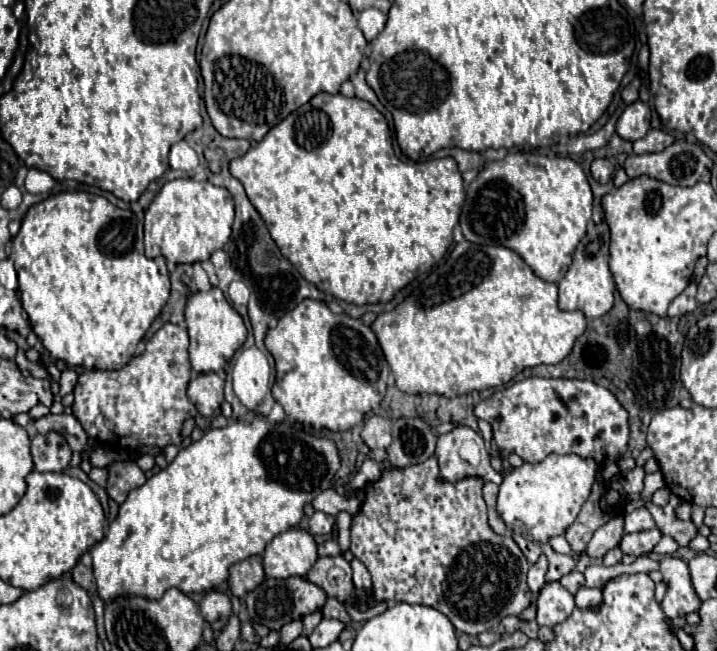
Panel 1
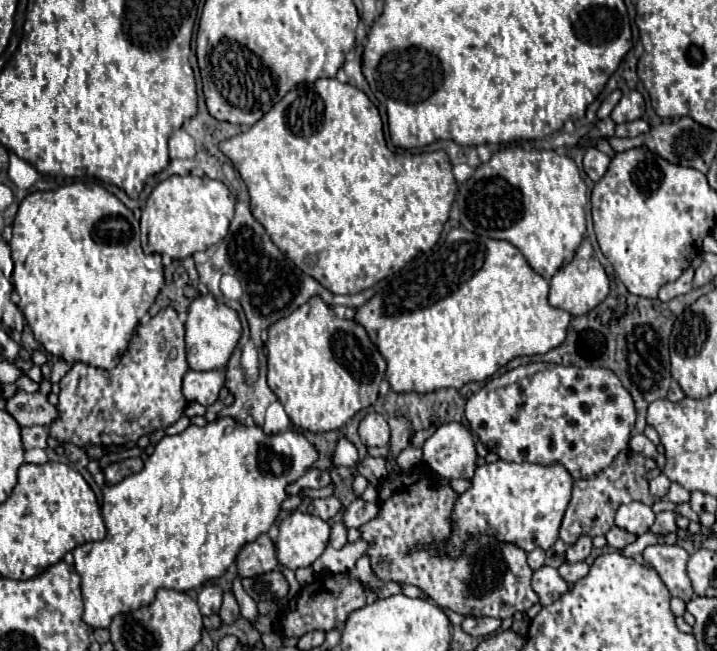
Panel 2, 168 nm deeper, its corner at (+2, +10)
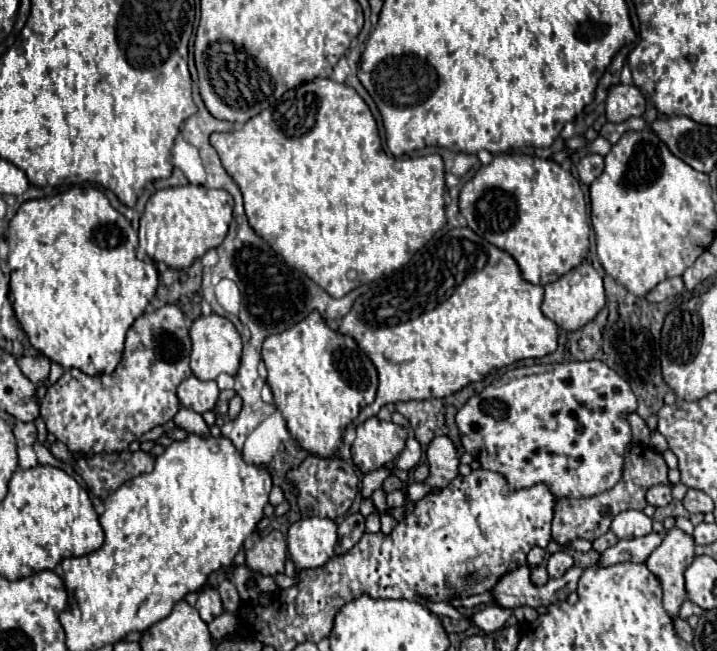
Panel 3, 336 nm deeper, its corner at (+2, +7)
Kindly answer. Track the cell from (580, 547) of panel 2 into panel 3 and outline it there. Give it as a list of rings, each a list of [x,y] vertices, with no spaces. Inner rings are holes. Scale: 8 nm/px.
[[[565,551],[553,553],[547,559],[547,573],[549,573],[549,577],[561,577],[571,567],[573,567],[573,557],[569,553],[565,553]]]

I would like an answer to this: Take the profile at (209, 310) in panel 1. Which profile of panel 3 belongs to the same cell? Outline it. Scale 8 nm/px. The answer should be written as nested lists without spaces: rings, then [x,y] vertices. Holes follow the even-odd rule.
[[[211,313],[207,317],[205,315],[197,317],[189,329],[189,337],[193,343],[193,351],[191,351],[193,375],[207,381],[207,379],[217,379],[221,373],[229,373],[229,375],[237,373],[241,361],[241,335],[227,317],[221,317],[217,313]]]

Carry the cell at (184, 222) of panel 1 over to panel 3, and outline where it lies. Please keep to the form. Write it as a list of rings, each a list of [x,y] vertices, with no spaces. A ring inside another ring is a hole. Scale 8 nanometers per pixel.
[[[203,185],[159,189],[149,197],[141,215],[136,256],[140,260],[163,261],[173,269],[187,269],[205,251],[221,245],[231,213],[233,197],[225,189],[207,189]]]

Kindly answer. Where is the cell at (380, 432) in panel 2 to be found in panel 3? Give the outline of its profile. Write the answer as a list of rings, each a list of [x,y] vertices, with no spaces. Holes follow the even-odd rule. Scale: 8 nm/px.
[[[377,417],[361,423],[355,433],[357,437],[351,445],[351,453],[353,463],[363,473],[381,469],[387,461],[393,461],[409,437],[409,429],[403,429],[389,421],[379,421]]]

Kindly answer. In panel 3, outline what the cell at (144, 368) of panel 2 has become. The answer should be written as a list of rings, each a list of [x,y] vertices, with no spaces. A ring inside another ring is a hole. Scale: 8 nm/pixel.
[[[165,305],[157,311],[143,313],[129,329],[123,359],[111,375],[85,375],[79,369],[67,369],[63,377],[47,389],[47,395],[41,401],[41,419],[47,425],[47,431],[53,433],[61,443],[73,453],[97,455],[97,453],[115,453],[125,451],[131,441],[137,441],[143,433],[151,431],[157,425],[169,423],[181,409],[177,397],[177,387],[183,379],[191,375],[189,369],[191,339],[185,325],[185,315],[177,305]]]

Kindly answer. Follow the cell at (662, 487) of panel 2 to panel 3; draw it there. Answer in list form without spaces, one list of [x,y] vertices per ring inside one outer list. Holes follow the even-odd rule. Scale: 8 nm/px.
[[[653,485],[647,491],[647,503],[653,507],[665,507],[671,503],[671,485]]]

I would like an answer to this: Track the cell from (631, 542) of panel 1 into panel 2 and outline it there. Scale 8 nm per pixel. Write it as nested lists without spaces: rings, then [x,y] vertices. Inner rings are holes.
[[[613,526],[613,528],[605,534],[605,538],[607,538],[607,546],[613,546],[613,548],[621,550],[621,548],[623,548],[623,546],[627,546],[629,542],[633,542],[637,536],[629,534],[627,530],[621,530],[621,528]]]

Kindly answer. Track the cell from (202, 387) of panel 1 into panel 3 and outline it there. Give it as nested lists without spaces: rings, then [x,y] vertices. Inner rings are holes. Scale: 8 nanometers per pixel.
[[[191,375],[179,385],[177,397],[183,407],[193,409],[197,413],[205,413],[215,407],[215,401],[219,397],[219,387],[215,381],[201,381],[195,375]]]

